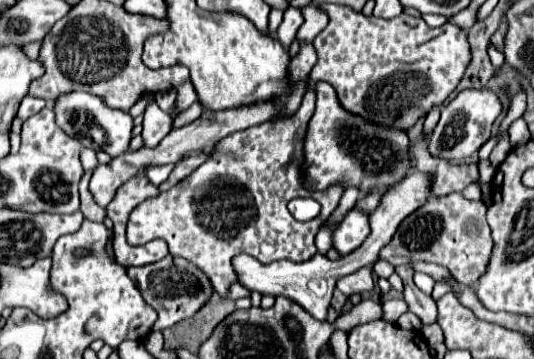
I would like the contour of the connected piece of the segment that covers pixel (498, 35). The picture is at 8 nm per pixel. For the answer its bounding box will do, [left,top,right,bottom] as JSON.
[491,16,507,51]

